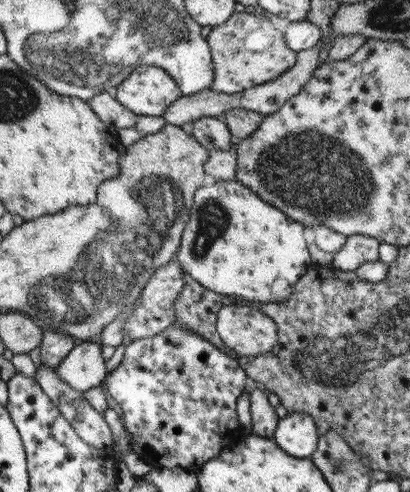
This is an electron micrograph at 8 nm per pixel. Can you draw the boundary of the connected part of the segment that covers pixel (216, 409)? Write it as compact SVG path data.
M181 324L167 326L149 338L133 340L125 346L123 356L104 378L104 388L119 405L123 426L131 439L131 451L151 468L181 467L196 473L205 462L216 458L241 437L236 401L244 392L246 374L233 358L217 350L205 338L193 334Z

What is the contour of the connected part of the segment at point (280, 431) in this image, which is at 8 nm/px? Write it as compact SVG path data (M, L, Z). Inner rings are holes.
M289 414L278 420L271 440L288 456L309 459L316 450L318 437L311 417Z

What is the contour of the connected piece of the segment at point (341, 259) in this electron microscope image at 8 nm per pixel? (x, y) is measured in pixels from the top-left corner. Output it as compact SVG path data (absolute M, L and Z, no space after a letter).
M353 234L345 239L345 244L333 253L330 267L341 270L353 270L363 264L377 260L378 242L365 235Z

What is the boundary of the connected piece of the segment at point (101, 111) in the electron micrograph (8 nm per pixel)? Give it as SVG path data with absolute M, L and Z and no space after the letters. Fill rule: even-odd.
M99 91L87 100L87 103L101 122L113 128L133 128L135 126L137 115L121 106L115 97L111 98L106 91Z

